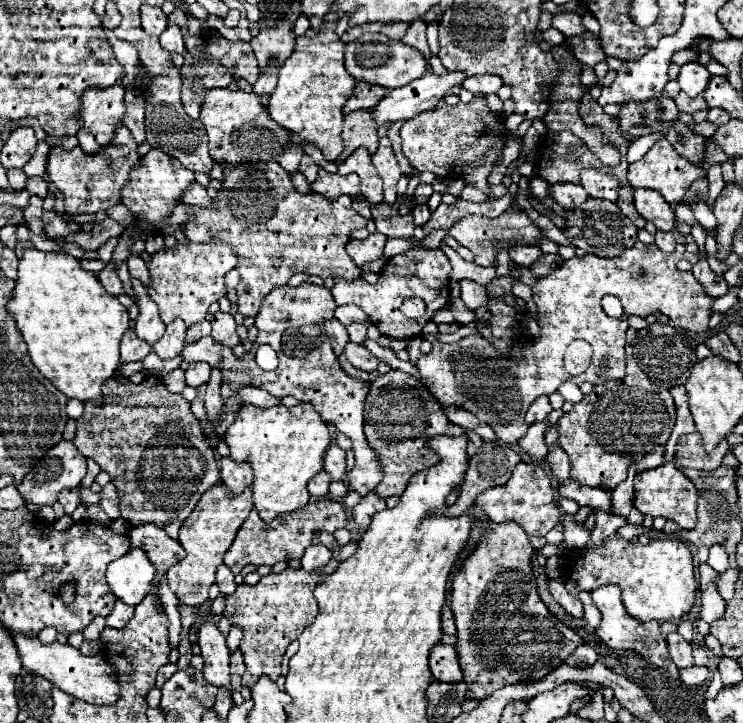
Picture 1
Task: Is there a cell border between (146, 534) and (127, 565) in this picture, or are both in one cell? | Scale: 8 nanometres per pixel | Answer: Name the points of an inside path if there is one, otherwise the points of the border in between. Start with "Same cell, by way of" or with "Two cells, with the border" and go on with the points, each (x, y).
Two cells, with the border (131, 549), (144, 549), (146, 556), (148, 556), (148, 560), (152, 562), (153, 567), (156, 567), (157, 576), (155, 577), (155, 579), (157, 580)

